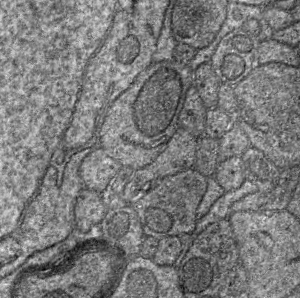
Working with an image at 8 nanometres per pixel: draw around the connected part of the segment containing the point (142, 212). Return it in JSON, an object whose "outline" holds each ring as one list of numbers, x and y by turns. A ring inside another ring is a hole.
{"outline":[[195,168,162,178,141,198,130,205,137,213,145,237,160,239,165,236,191,234,197,223,197,209,206,193,208,177]]}

